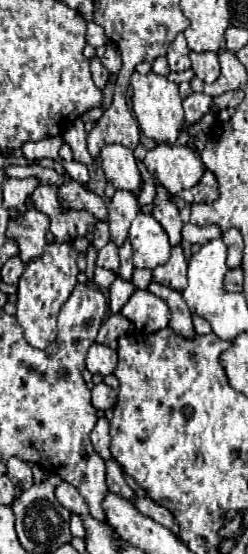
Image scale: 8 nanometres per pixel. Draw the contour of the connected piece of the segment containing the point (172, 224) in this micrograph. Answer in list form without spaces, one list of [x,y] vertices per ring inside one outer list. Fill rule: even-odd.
[[[137,162],[138,168],[141,172],[141,176],[145,182],[153,184],[157,188],[157,194],[155,194],[155,200],[153,200],[153,218],[163,226],[163,230],[167,232],[169,236],[169,242],[171,246],[179,244],[181,242],[181,228],[183,228],[183,222],[181,218],[177,216],[177,206],[175,202],[171,200],[171,194],[147,172],[143,162]]]

